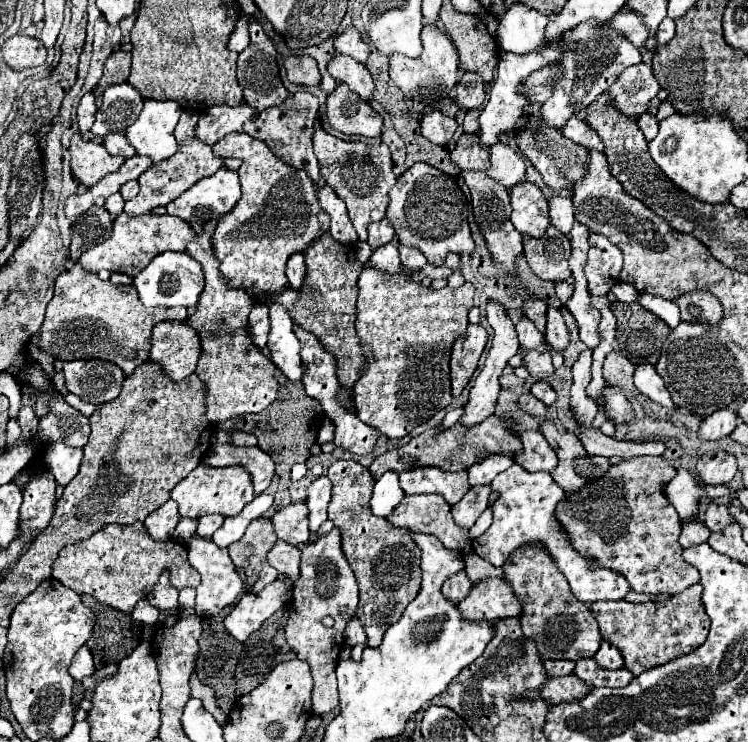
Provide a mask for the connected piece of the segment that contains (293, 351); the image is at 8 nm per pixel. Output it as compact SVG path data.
M271 305L271 333L269 333L269 349L273 349L275 365L281 373L291 381L301 381L301 357L299 357L299 341L293 333L293 321L283 305Z

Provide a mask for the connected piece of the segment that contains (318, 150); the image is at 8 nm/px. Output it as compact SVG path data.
M315 129L313 133L313 149L319 159L319 169L323 181L345 201L353 227L359 235L359 241L367 241L367 225L373 221L381 221L385 217L385 209L389 203L389 189L395 185L393 161L385 143L381 145L365 145L361 141L343 141L335 135L325 133L323 129Z

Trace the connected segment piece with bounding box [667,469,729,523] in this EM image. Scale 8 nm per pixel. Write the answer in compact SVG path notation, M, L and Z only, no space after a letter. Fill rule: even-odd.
M679 469L677 477L667 485L667 497L675 507L679 518L683 521L695 521L697 503L701 497L723 497L729 495L725 485L703 485L693 479L693 475L685 469Z

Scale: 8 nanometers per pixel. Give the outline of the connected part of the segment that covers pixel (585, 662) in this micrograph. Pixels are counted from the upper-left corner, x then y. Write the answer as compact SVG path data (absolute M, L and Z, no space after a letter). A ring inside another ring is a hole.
M593 657L579 659L575 663L573 673L579 679L583 679L587 687L625 687L633 679L633 675L627 669L617 669L617 671L601 669Z

